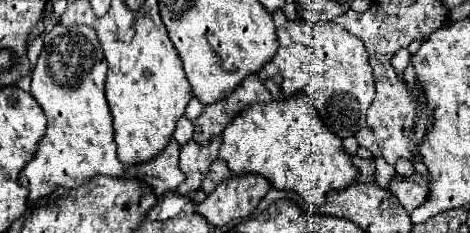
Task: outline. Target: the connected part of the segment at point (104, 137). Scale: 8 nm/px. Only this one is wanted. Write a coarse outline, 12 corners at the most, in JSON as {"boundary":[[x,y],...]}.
{"boundary":[[90,26],[54,28],[30,94],[48,124],[30,202],[124,174]]}

